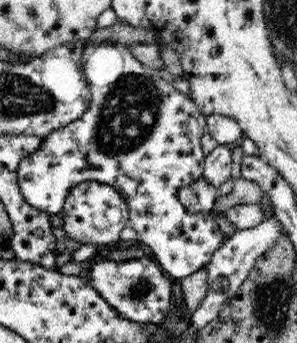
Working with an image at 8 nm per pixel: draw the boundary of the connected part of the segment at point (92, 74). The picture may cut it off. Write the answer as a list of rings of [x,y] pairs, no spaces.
[[[119,44],[92,45],[92,47],[88,47],[88,49],[84,51],[84,57],[86,57],[86,65],[84,65],[83,71],[84,77],[86,77],[86,80],[88,81],[88,88],[90,88],[91,92],[90,106],[76,122],[70,123],[56,131],[52,131],[52,133],[49,133],[42,139],[42,144],[38,151],[24,155],[24,158],[20,161],[17,169],[19,189],[21,190],[24,200],[26,200],[30,206],[34,206],[53,215],[62,210],[67,196],[71,193],[71,190],[79,184],[85,182],[98,182],[114,187],[128,204],[129,217],[126,222],[134,229],[134,231],[136,231],[139,241],[152,249],[152,259],[154,259],[163,270],[168,272],[168,275],[171,275],[172,280],[177,282],[180,278],[186,277],[196,270],[206,267],[207,263],[210,263],[214,251],[218,251],[228,238],[220,230],[216,218],[214,218],[211,213],[188,212],[179,200],[179,190],[192,183],[198,182],[198,179],[201,179],[204,175],[205,156],[202,152],[200,139],[204,137],[204,133],[207,133],[207,117],[198,112],[198,108],[196,108],[196,105],[194,105],[194,102],[188,96],[178,92],[174,89],[172,84],[164,81],[162,75],[160,75],[160,70],[146,67],[146,65],[134,58],[128,47],[126,48]]]

